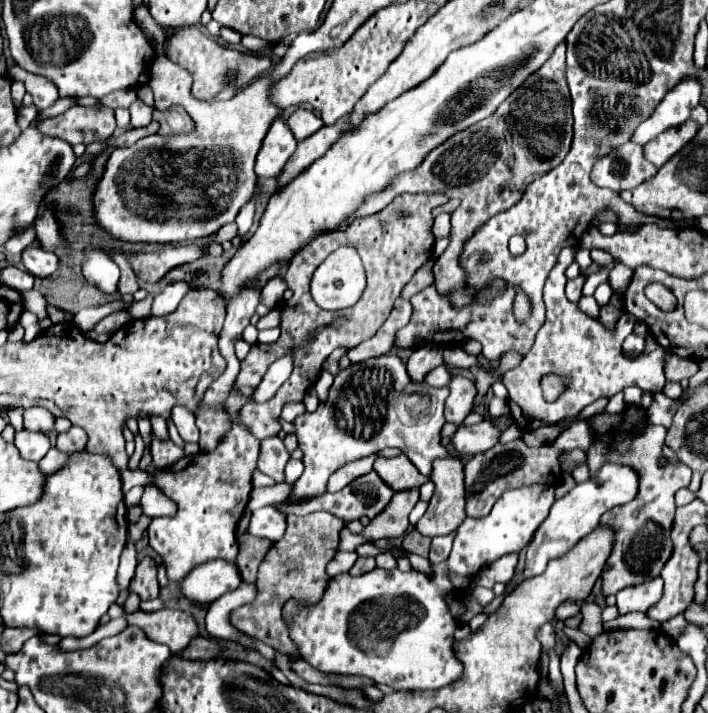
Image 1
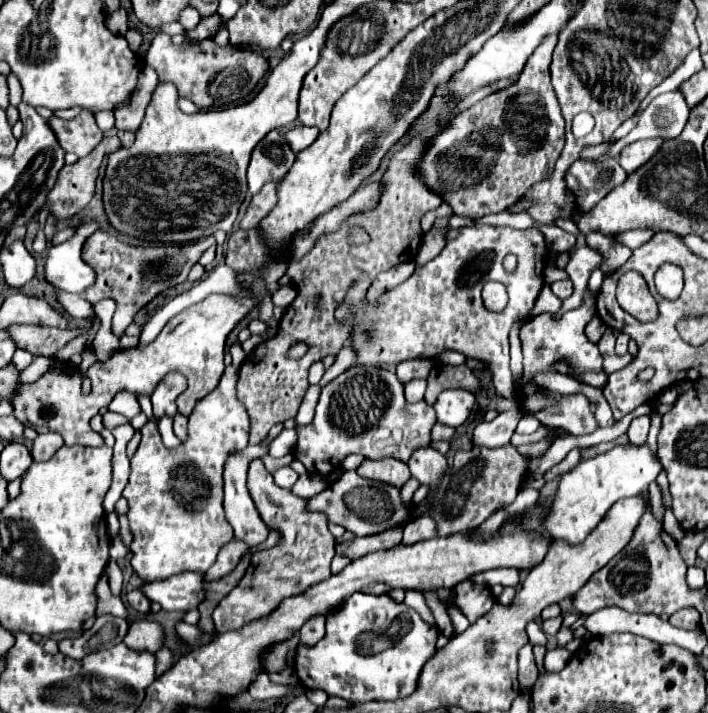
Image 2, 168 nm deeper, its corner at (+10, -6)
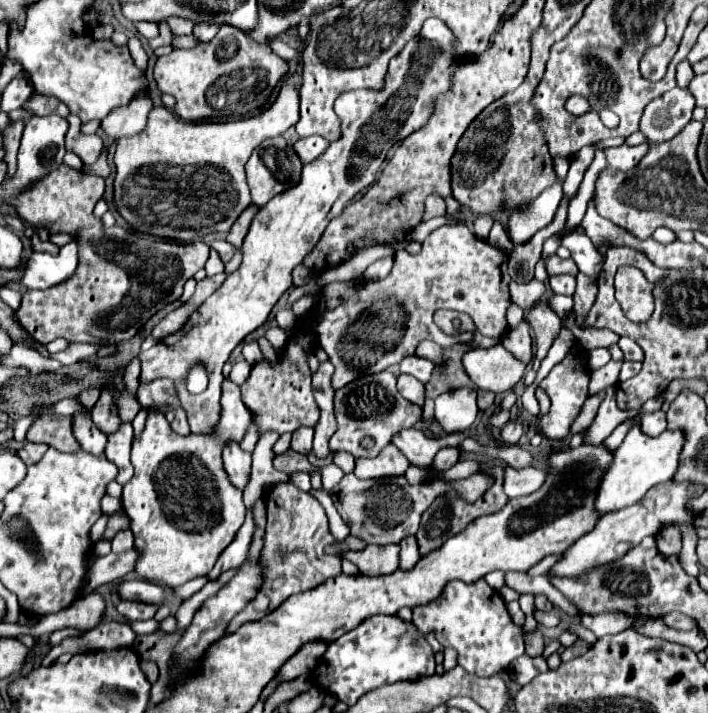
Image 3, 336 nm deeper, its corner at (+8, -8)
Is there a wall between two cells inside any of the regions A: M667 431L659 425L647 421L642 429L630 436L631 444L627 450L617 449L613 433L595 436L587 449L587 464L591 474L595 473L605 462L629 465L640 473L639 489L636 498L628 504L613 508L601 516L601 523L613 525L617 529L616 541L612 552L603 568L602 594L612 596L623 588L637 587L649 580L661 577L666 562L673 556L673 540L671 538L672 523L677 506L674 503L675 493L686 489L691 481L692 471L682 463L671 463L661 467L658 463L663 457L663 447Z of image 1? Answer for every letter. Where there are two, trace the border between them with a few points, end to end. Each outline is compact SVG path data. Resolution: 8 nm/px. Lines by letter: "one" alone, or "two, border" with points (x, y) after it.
A: one

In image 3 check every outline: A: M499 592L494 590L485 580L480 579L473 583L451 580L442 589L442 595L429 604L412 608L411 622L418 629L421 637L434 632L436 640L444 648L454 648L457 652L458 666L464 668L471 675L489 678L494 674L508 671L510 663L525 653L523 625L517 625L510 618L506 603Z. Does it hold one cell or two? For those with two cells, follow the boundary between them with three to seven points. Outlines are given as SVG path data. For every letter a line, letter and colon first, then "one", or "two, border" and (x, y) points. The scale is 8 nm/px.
A: one

